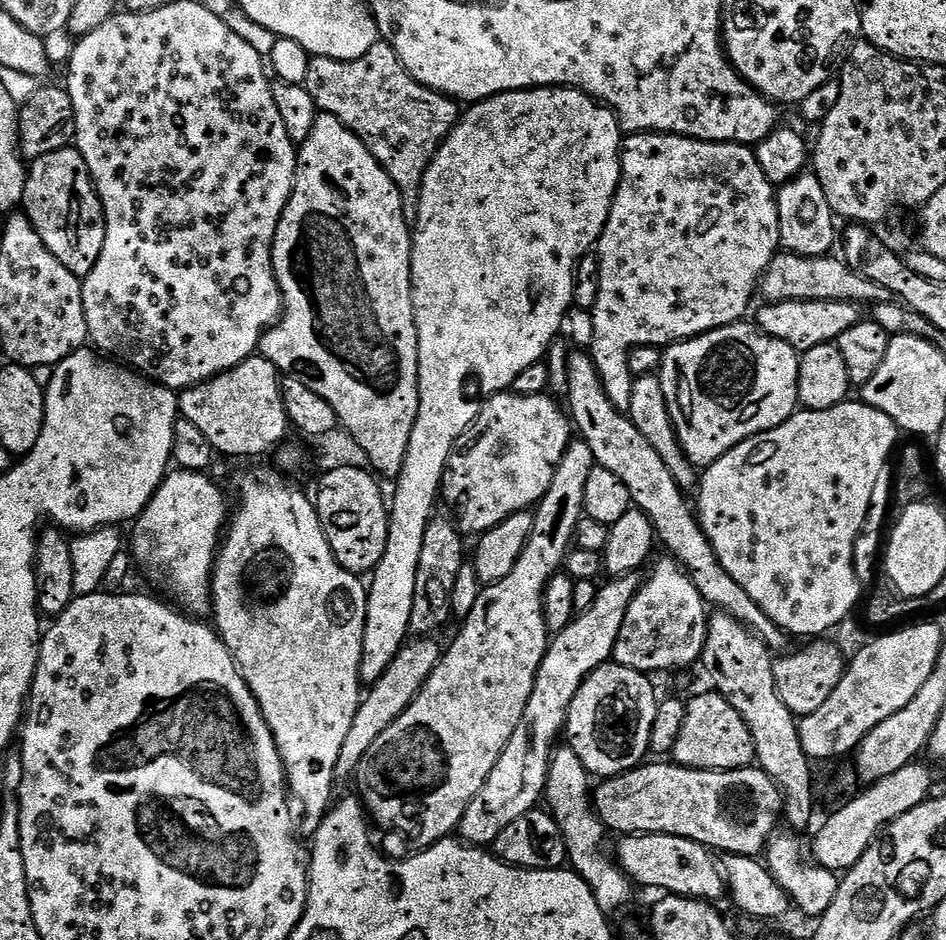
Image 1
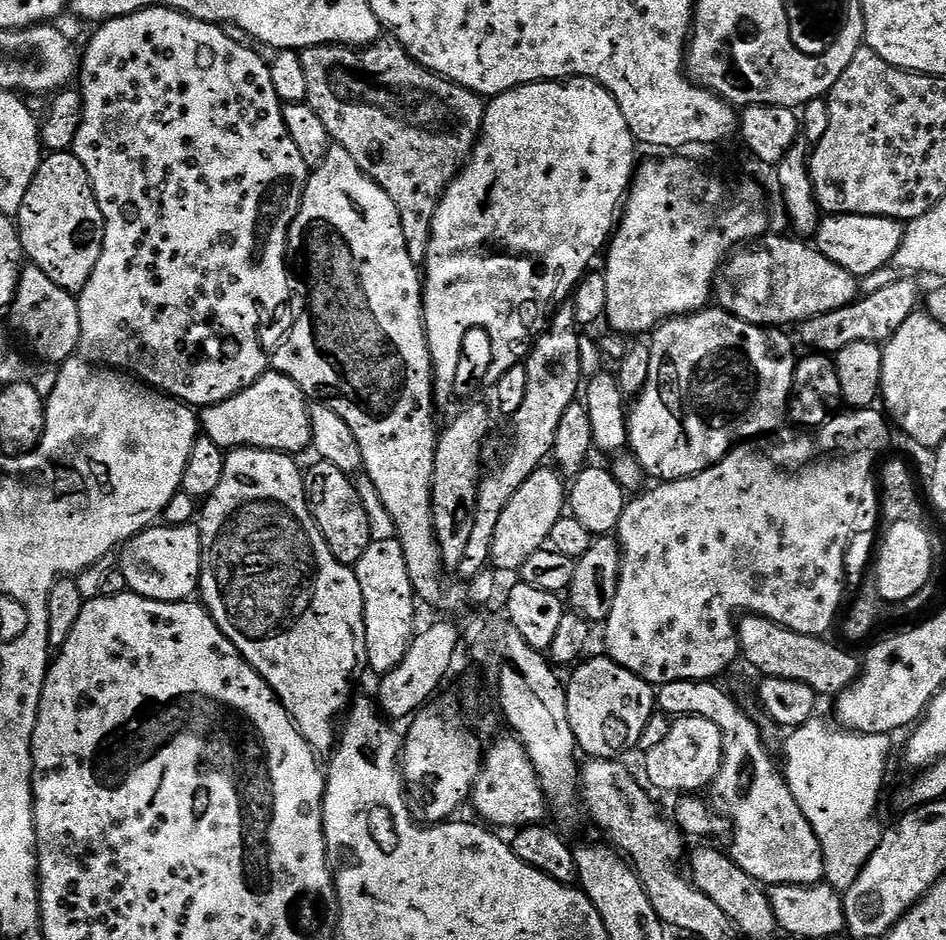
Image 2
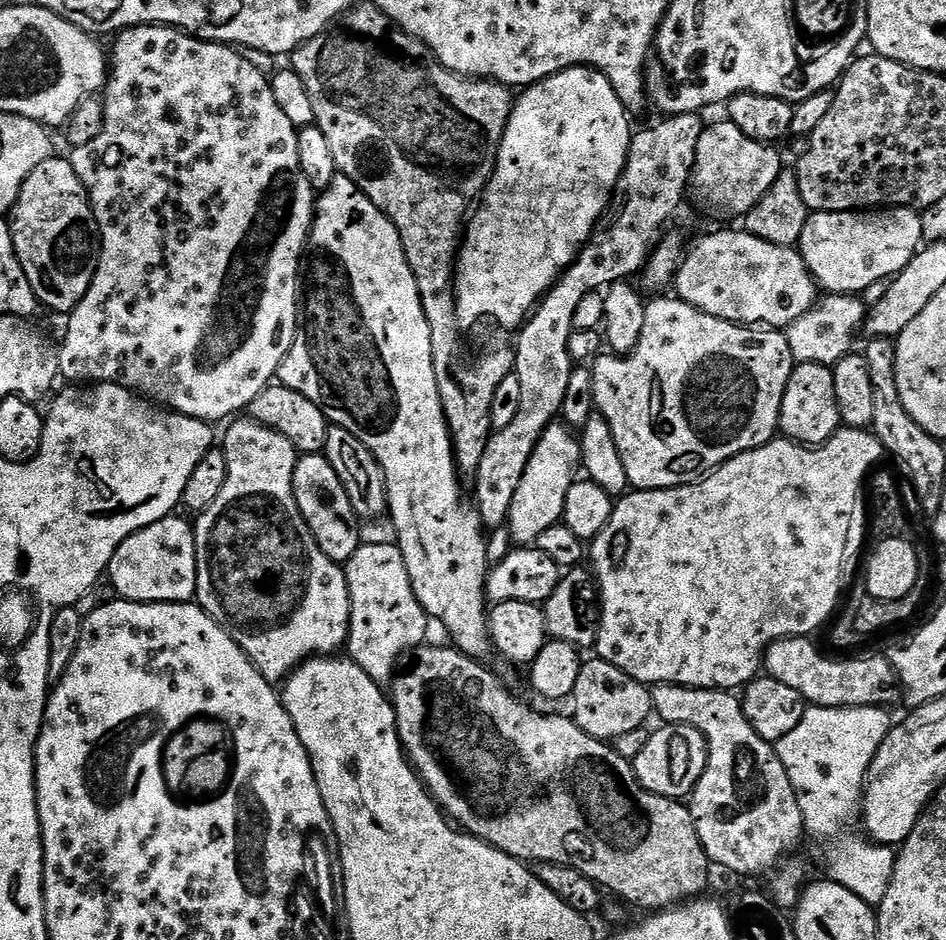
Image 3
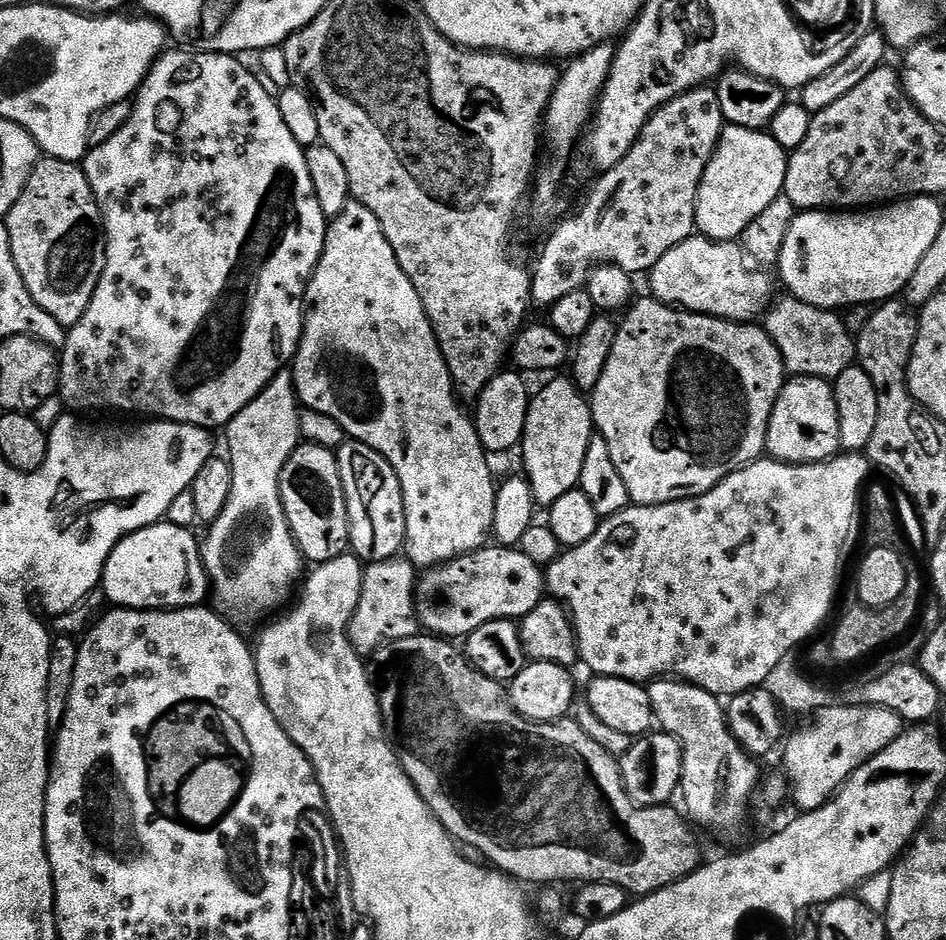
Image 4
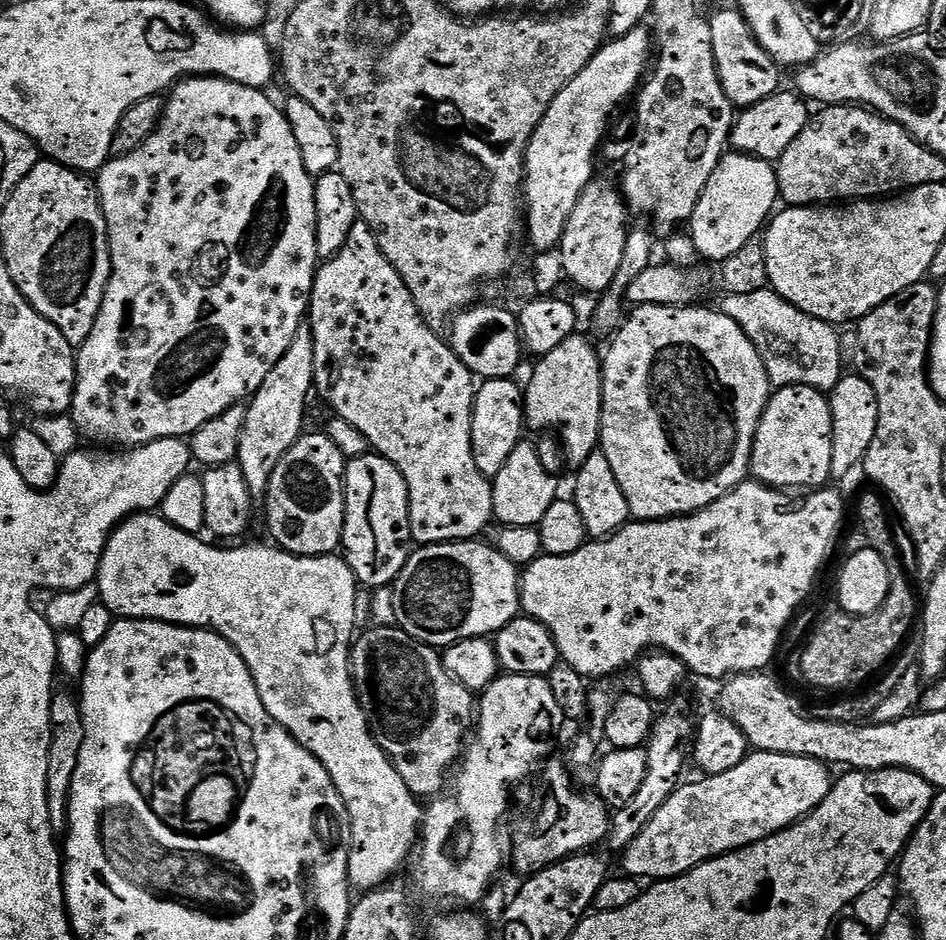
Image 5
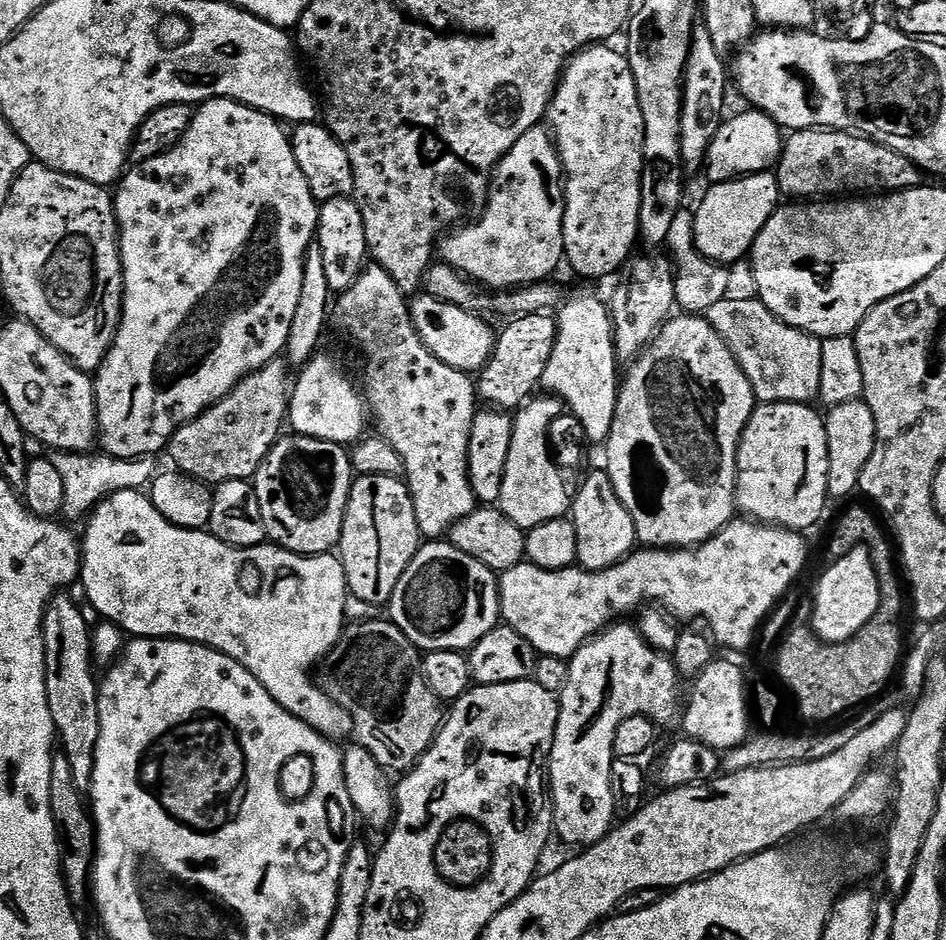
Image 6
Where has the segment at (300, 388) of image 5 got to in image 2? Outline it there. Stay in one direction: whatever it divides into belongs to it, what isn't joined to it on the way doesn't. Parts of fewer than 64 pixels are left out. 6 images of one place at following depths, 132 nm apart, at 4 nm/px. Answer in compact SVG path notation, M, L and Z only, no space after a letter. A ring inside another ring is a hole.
M234 448L227 453L226 470L222 474L222 482L218 482L218 490L214 490L214 494L208 497L207 500L203 501L202 511L198 516L198 527L200 529L200 583L198 585L198 592L201 597L204 595L204 600L202 599L203 607L208 609L209 614L212 616L212 620L222 630L222 634L226 634L226 638L229 642L240 651L242 659L246 661L247 664L249 664L250 667L252 667L252 669L254 669L254 671L257 672L257 674L272 687L273 693L280 700L281 706L287 710L289 718L293 721L301 736L303 736L307 743L311 745L314 752L322 756L325 754L326 756L335 749L335 745L338 740L338 726L337 723L335 726L332 720L337 719L336 721L339 721L341 717L345 715L346 709L349 707L350 701L353 699L352 687L356 684L356 675L358 675L360 671L365 671L365 669L368 668L366 654L366 622L364 621L362 589L358 586L358 578L355 577L353 569L349 567L349 565L338 562L338 558L334 558L334 554L330 550L330 546L326 542L326 538L318 530L316 520L312 516L312 511L308 508L308 495L304 489L304 472L302 471L302 468L299 468L299 466L292 460L295 459L293 459L289 453L273 452L271 448Z

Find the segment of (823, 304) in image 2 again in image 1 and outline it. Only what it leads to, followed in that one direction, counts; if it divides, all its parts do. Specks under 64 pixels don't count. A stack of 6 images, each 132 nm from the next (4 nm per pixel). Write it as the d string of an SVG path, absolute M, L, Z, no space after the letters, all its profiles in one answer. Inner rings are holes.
M777 253L764 275L761 277L760 292L767 301L786 300L846 300L855 304L897 301L892 290L878 286L862 278L843 259L835 256L800 256L792 253Z

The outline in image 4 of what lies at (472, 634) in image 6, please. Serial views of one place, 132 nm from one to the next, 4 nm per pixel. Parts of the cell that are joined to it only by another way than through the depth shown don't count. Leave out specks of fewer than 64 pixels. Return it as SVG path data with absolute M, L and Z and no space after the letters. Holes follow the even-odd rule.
M485 546L476 552L467 552L445 564L436 564L419 573L415 586L416 616L419 627L441 638L466 638L478 626L495 620L519 621L546 596L546 576L541 565L530 562L516 546Z

